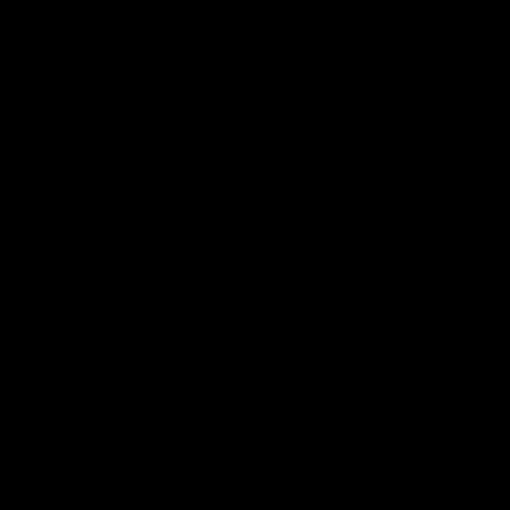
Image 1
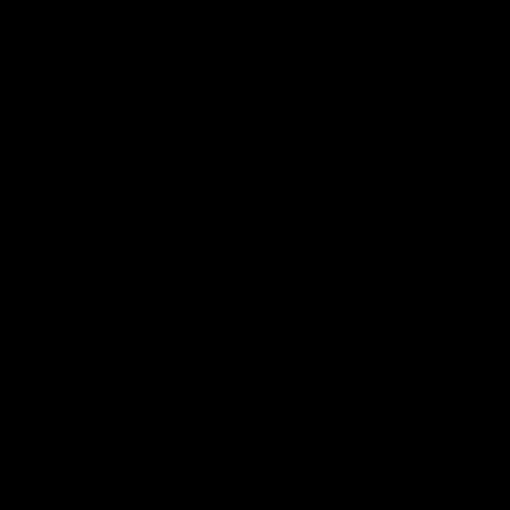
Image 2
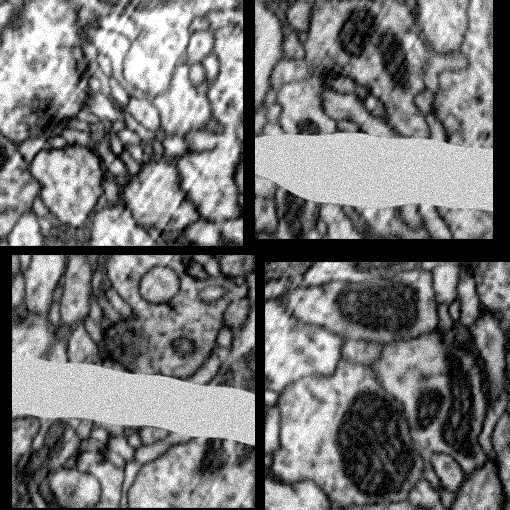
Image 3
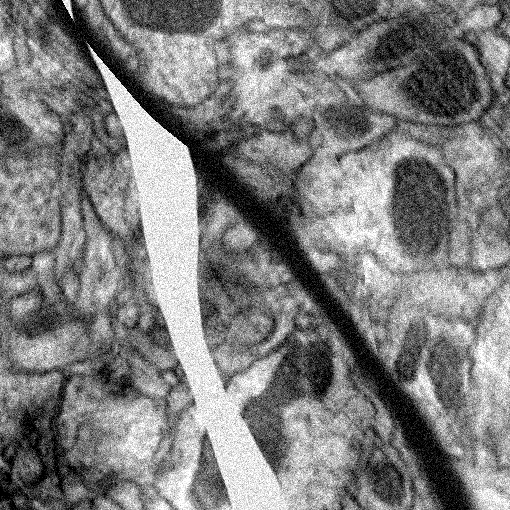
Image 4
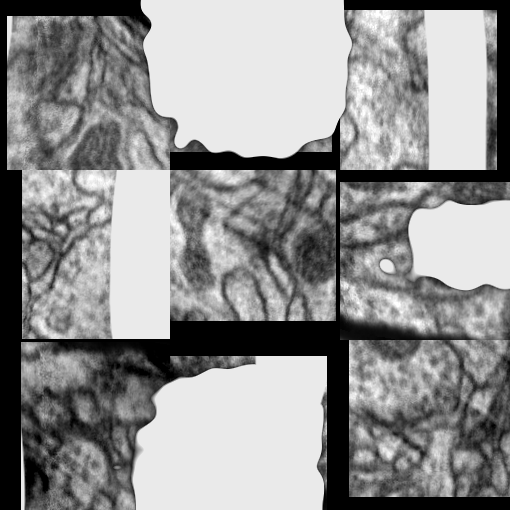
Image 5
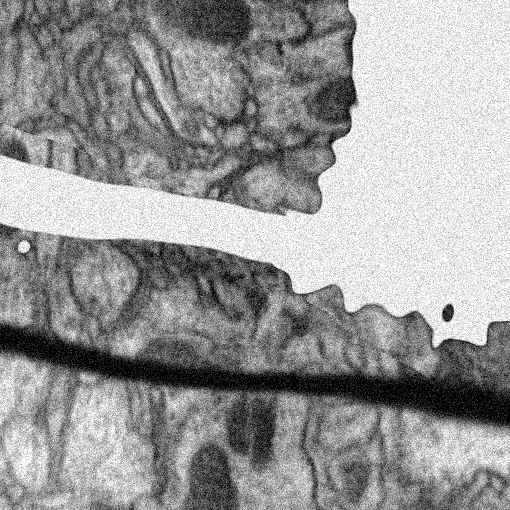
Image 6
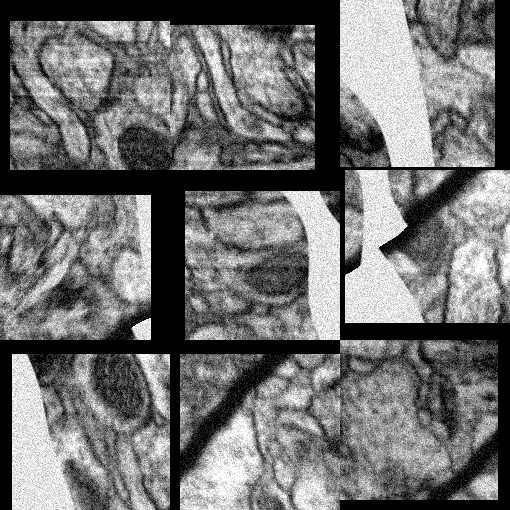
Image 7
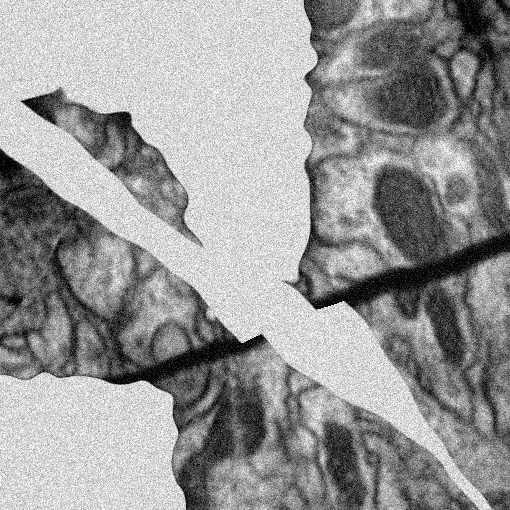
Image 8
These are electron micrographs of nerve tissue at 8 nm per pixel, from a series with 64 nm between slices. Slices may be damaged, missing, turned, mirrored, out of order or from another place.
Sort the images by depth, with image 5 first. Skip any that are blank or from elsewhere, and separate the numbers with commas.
5, 3, 8, 4, 6, 7

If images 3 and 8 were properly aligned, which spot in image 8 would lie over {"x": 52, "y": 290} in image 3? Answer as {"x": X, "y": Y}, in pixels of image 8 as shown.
{"x": 63, "y": 368}

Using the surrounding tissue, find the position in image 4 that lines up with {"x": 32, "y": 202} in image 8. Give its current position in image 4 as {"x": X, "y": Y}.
{"x": 35, "y": 155}

